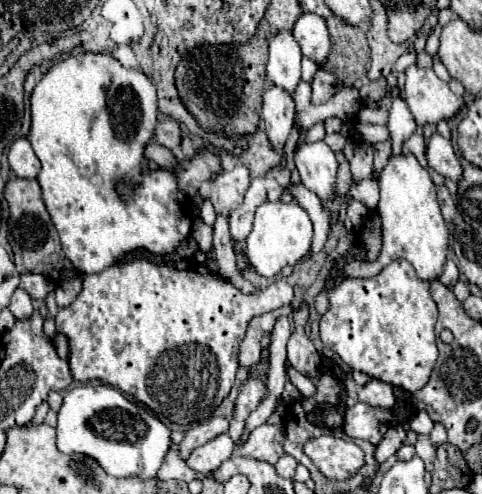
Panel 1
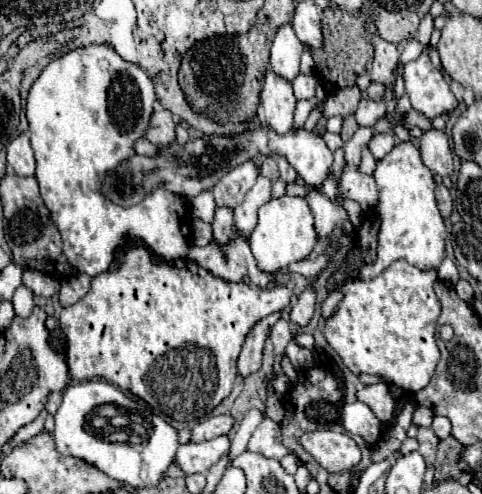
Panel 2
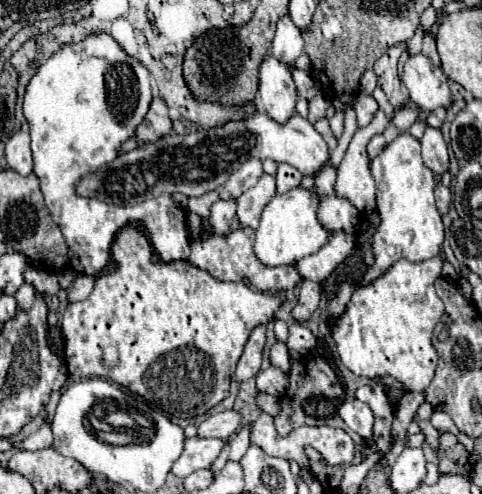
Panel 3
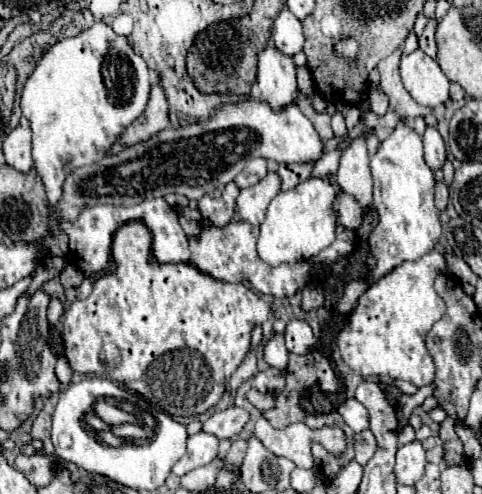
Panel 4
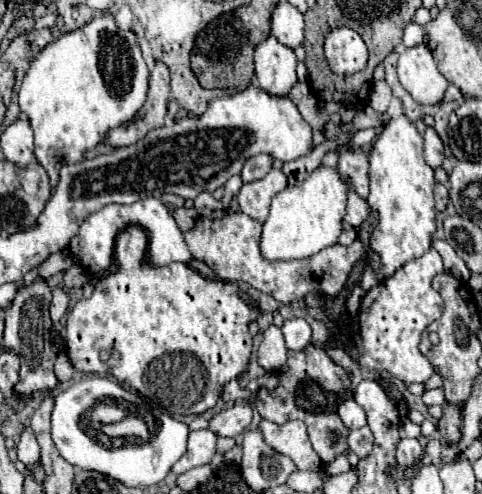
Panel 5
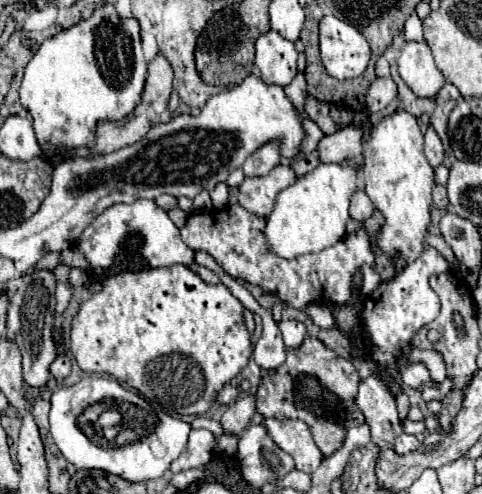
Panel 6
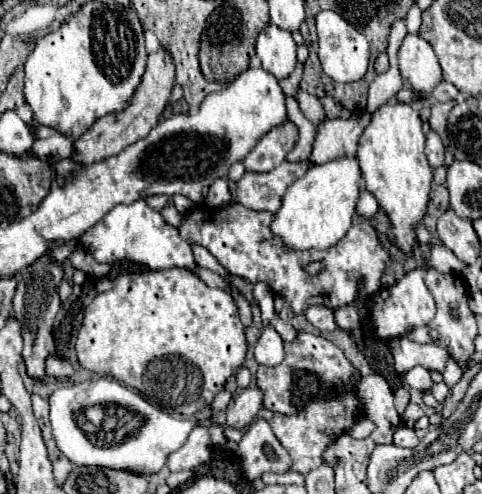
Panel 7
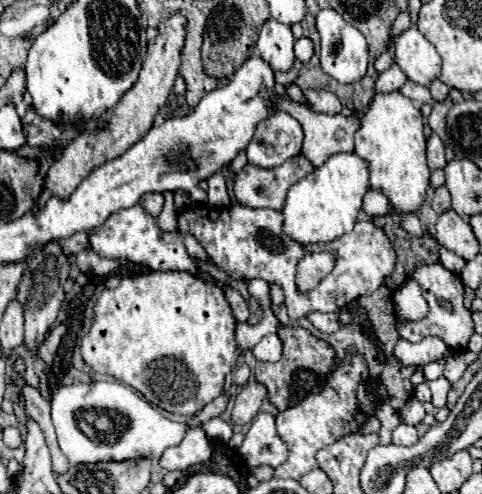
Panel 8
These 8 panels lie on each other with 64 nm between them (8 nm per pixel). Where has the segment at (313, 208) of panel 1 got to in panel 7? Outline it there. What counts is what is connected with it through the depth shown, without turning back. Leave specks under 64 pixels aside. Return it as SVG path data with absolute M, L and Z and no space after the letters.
M368 190L360 192L360 204L356 206L356 212L364 218L372 218L376 212L380 210L380 202L374 194L370 194Z

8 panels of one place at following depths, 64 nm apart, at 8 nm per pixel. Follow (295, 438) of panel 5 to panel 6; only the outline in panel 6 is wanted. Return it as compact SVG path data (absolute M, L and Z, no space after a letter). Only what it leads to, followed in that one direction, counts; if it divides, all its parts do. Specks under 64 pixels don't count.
M266 418L264 424L268 428L268 434L276 440L276 444L280 444L280 448L294 458L298 470L310 474L320 466L324 454L314 444L310 426L306 422Z

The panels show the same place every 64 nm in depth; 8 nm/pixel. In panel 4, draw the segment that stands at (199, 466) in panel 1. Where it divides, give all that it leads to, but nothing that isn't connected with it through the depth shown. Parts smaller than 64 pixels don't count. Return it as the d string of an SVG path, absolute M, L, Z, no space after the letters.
M200 430L198 434L188 436L188 450L186 454L174 464L172 472L176 476L184 476L186 472L210 464L218 456L218 438Z

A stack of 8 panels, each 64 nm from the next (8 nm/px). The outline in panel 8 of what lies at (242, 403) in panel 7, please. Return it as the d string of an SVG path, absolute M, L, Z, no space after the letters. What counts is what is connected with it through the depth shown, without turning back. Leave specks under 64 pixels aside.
M256 380L244 384L236 396L236 404L232 410L232 422L238 426L250 424L254 420L254 416L258 414L266 396L268 396L268 390L264 384L256 382Z

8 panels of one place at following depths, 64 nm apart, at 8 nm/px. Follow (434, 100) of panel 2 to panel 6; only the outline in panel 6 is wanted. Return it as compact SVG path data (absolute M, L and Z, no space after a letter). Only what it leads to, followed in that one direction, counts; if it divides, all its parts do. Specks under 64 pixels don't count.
M406 42L398 56L400 78L424 98L434 98L444 86L444 76L434 64L434 56L426 42Z

